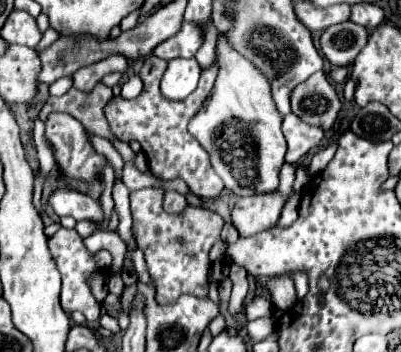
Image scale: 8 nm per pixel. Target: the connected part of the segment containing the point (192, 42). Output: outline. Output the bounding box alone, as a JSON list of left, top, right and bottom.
[153,21,203,61]

